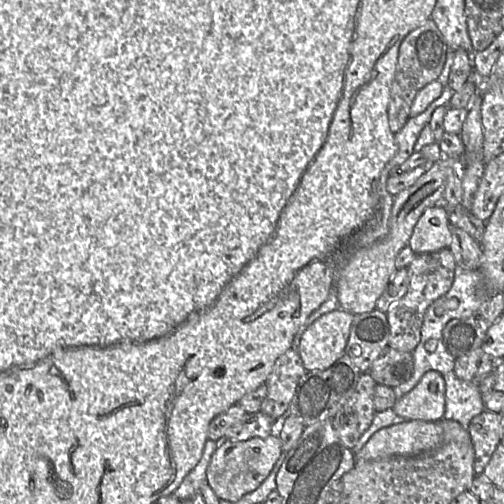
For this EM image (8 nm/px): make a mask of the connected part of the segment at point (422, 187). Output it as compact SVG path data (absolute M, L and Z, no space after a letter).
M445 157L435 162L411 187L394 197L388 235L369 247L357 250L352 256L345 257L341 265L338 263L334 287L340 308L353 315L376 309L377 300L386 290L391 277L397 270L395 261L398 253L409 245L414 227L423 212L429 207L443 204L443 192L447 177L449 172L456 168L456 165L460 168L459 163Z

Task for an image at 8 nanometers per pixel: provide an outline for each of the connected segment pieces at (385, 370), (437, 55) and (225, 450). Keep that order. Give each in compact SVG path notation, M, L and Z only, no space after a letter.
M387 346L373 362L369 374L376 384L391 388L406 382L414 368L413 354Z
M431 19L411 31L401 42L388 105L389 125L394 134L400 131L410 118L410 109L417 93L438 79L443 70L448 50L444 36Z
M277 434L254 437L245 441L222 440L213 453L206 470L206 483L220 500L238 502L245 494L256 490L267 478L281 454Z

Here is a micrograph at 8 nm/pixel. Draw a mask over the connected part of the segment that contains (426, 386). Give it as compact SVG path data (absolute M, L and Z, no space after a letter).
M437 371L426 372L419 383L392 408L406 421L438 422L445 412L445 381Z

